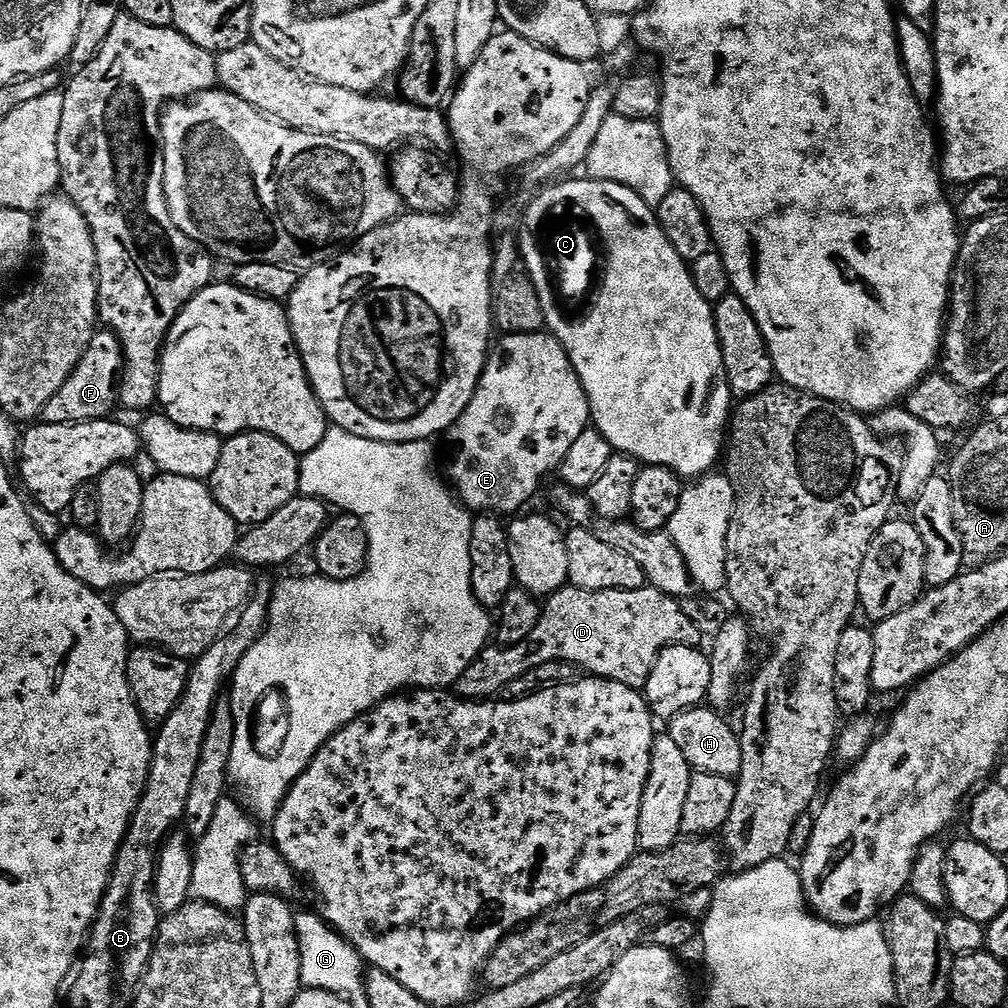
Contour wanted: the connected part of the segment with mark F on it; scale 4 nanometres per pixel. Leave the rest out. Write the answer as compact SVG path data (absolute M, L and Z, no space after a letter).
M111 330L97 331L88 344L86 354L66 378L62 390L46 402L39 419L46 424L81 424L87 420L106 420L118 408L118 385L124 371L124 347Z

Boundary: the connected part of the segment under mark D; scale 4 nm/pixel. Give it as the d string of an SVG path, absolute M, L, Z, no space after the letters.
M565 586L543 601L540 621L530 638L520 644L482 649L478 658L474 658L457 678L454 691L465 700L492 698L506 682L514 682L514 678L526 674L526 670L555 660L565 660L583 671L585 668L588 671L585 673L593 677L642 690L663 648L672 644L695 648L701 640L698 626L686 618L679 599L651 586L634 590L586 590Z

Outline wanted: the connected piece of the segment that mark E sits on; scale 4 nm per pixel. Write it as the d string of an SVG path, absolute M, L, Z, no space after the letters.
M547 331L535 332L534 334L514 334L513 336L505 335L504 341L500 344L500 349L493 351L489 355L485 365L484 373L480 376L480 381L476 387L474 398L466 406L466 410L458 418L458 422L453 424L446 433L446 439L452 443L452 461L448 464L448 476L451 487L454 489L457 497L462 501L465 508L476 514L505 514L504 512L519 513L532 500L532 495L540 488L540 483L548 475L555 473L559 469L560 463L566 458L566 453L570 446L574 446L578 434L582 430L590 427L590 409L588 407L588 395L584 392L582 382L570 362L568 352L564 345L560 343L557 337L549 334Z

